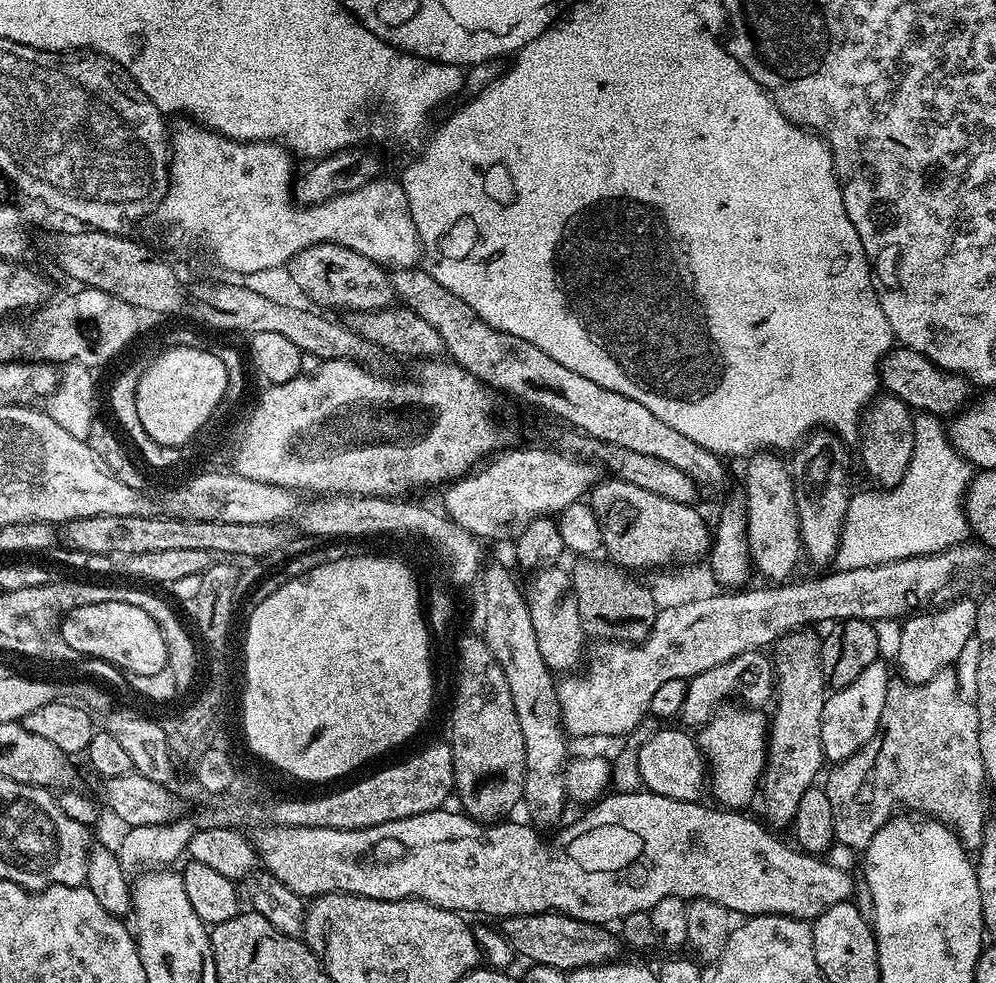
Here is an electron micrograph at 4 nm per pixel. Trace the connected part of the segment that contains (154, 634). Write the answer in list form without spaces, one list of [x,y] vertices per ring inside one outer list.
[[[98,602],[97,607],[78,608],[66,626],[66,646],[73,652],[105,660],[125,673],[158,674],[168,668],[167,639],[150,613],[126,602]]]

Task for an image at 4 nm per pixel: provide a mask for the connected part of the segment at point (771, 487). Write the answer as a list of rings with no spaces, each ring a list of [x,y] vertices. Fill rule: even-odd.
[[[772,450],[753,452],[747,457],[748,469],[744,472],[743,495],[748,502],[748,552],[752,555],[752,567],[757,573],[761,572],[768,582],[784,582],[796,568],[796,563],[802,560],[802,545],[800,542],[800,523],[794,498],[794,484],[789,465],[779,460],[777,453]]]

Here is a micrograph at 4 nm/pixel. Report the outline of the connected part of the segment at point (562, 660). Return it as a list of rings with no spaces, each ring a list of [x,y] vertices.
[[[541,566],[529,575],[532,577],[528,580],[528,590],[526,586],[526,599],[530,623],[534,626],[534,638],[538,638],[538,650],[542,650],[546,666],[554,674],[572,674],[581,667],[585,659],[586,633],[582,618],[578,618],[578,598],[574,594],[572,573],[567,567],[556,567]]]

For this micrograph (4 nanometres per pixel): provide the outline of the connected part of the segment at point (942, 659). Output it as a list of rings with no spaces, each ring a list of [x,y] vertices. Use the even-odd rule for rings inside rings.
[[[960,600],[932,614],[915,613],[901,623],[898,640],[898,668],[907,683],[924,684],[930,678],[955,665],[968,640],[975,637],[977,601]]]

